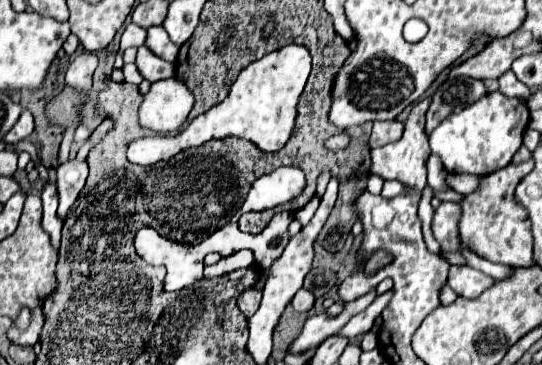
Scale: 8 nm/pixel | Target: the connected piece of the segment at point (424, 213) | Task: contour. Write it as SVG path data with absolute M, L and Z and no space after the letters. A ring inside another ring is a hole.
M430 186L424 188L424 195L421 195L420 201L418 204L418 216L422 223L422 233L428 249L432 253L440 253L440 245L438 241L434 239L432 235L431 223L434 216L434 208L431 205L431 199L433 198L433 189Z

